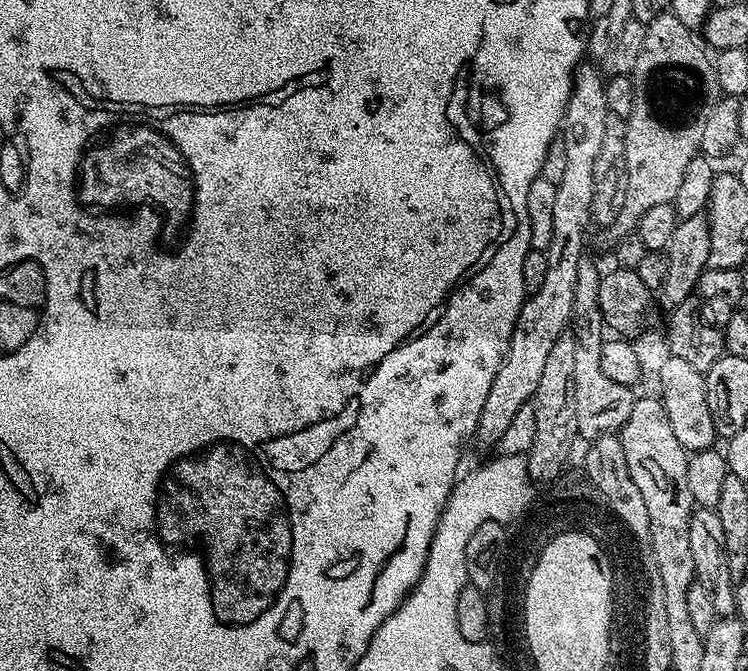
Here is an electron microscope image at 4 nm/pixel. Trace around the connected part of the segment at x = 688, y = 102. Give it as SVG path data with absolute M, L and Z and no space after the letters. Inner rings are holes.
M670 10L659 13L646 24L646 42L642 42L642 50L638 50L638 62L634 62L631 74L632 109L624 121L626 138L622 161L628 171L628 181L622 210L618 210L618 218L614 218L610 226L613 241L621 240L628 232L634 232L642 214L646 214L650 206L673 203L678 194L678 186L686 174L686 166L690 166L690 158L701 155L700 143L706 118L710 118L710 110L714 110L722 95L715 63L707 54L709 55L697 33L687 28Z

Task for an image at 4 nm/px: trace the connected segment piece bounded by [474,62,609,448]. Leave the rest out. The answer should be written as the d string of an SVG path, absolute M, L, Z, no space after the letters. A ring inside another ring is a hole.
M584 62L577 67L572 78L572 93L564 111L562 135L566 142L566 171L562 174L562 182L556 184L554 194L554 235L550 238L550 246L544 253L546 258L546 279L536 292L525 299L520 308L518 318L514 322L514 330L510 338L508 351L500 363L498 374L494 374L494 386L490 386L490 394L486 394L486 403L482 406L482 414L478 418L475 443L488 448L499 445L506 426L510 426L518 409L531 401L538 390L538 382L542 378L542 370L546 366L546 358L550 349L562 333L569 331L572 324L572 307L574 306L574 286L578 282L578 262L586 255L584 235L592 224L592 203L596 179L594 166L602 147L602 137L606 130L608 108L606 102L605 77L599 67Z

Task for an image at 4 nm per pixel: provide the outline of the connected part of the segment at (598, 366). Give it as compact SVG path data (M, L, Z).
M588 330L578 340L578 354L574 361L574 402L578 410L578 430L585 441L591 442L598 436L607 436L615 433L630 418L630 410L637 397L632 388L622 386L602 374L602 358L600 345L602 336L599 331Z

